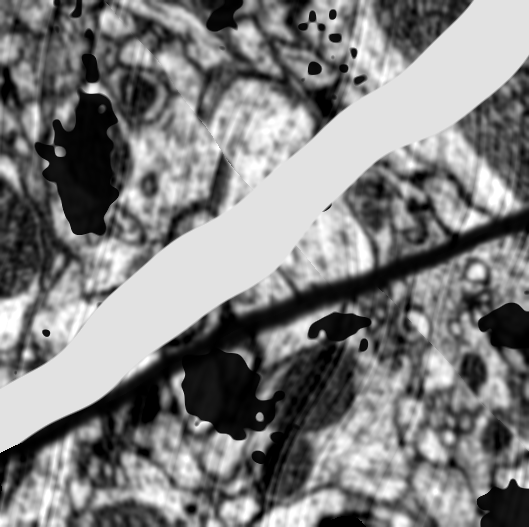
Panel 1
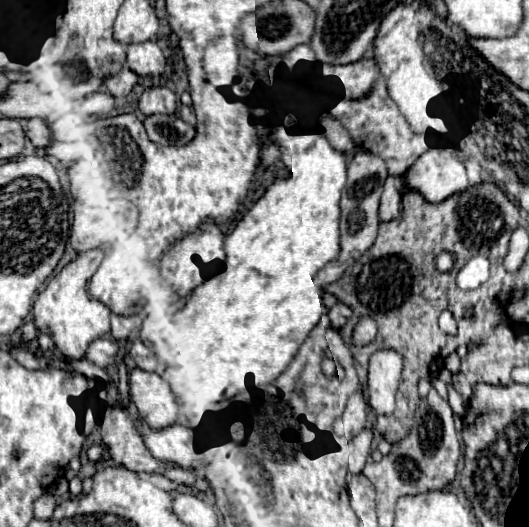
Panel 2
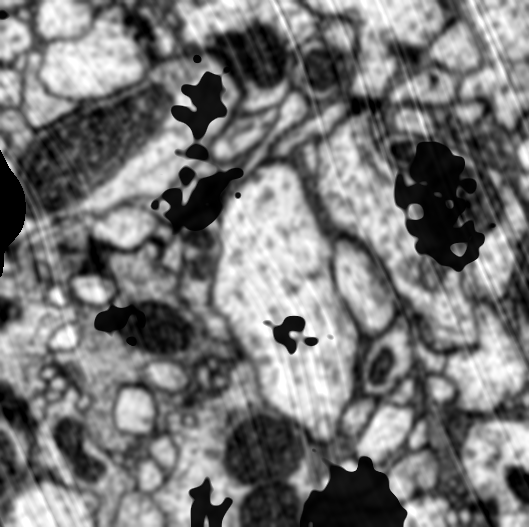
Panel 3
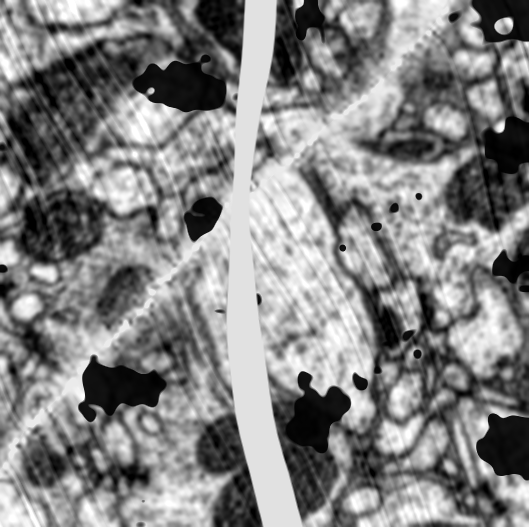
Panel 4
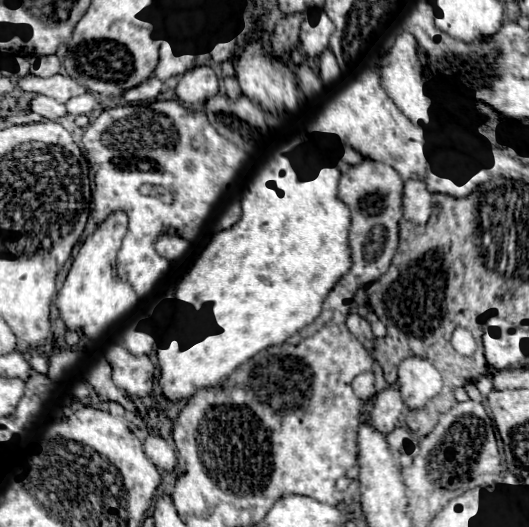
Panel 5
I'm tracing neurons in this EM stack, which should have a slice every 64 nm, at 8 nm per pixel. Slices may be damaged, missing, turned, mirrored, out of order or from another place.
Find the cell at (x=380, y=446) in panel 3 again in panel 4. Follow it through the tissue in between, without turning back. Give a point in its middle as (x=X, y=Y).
(x=409, y=392)

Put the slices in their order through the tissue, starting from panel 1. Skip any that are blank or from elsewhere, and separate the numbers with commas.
1, 3, 2, 4, 5

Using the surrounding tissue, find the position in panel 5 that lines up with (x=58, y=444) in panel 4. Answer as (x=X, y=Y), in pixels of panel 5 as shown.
(x=435, y=438)

